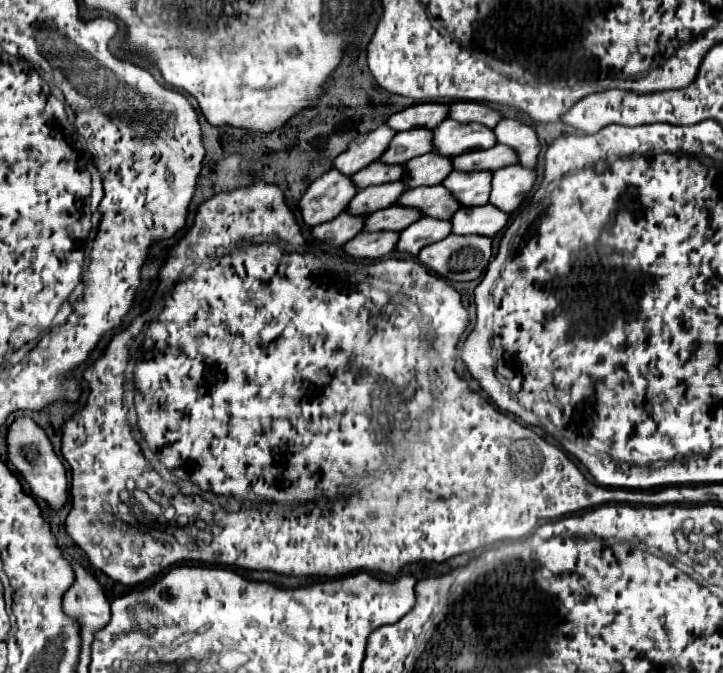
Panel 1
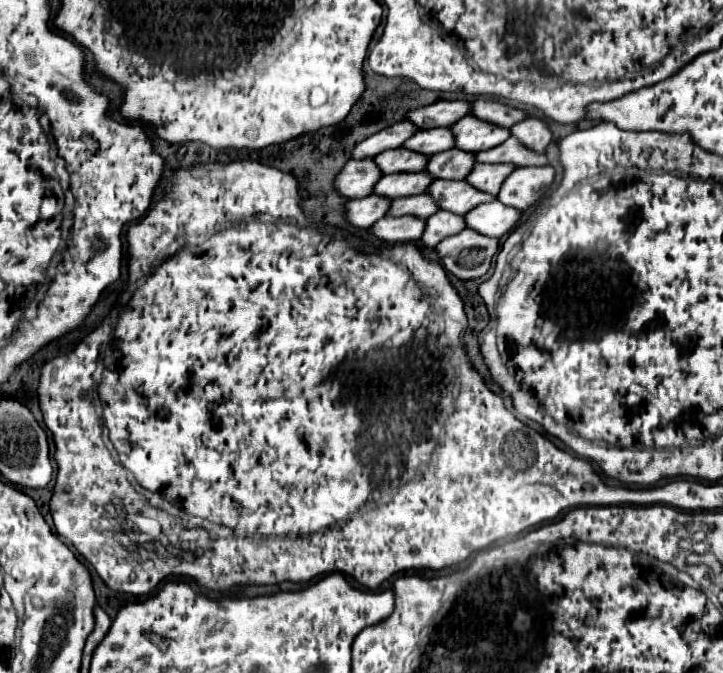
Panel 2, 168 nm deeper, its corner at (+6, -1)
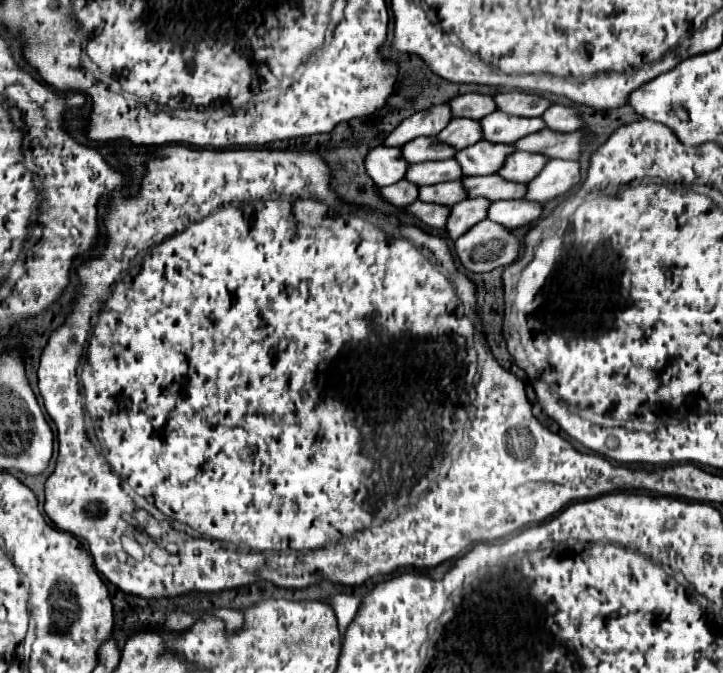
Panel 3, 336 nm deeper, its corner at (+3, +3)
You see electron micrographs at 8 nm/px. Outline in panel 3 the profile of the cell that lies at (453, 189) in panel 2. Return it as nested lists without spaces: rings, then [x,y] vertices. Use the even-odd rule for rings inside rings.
[[[497,174],[491,176],[463,176],[461,184],[467,192],[467,198],[487,198],[491,202],[495,200],[511,200],[511,198],[523,198],[525,184],[505,182],[503,178],[497,178]]]

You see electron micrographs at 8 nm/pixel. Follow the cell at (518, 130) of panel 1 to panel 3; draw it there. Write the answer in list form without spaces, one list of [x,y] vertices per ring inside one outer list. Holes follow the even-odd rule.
[[[553,104],[549,106],[541,120],[545,122],[545,128],[553,130],[553,132],[575,132],[583,126],[581,118],[577,116],[577,112],[569,106],[563,106],[563,104]]]

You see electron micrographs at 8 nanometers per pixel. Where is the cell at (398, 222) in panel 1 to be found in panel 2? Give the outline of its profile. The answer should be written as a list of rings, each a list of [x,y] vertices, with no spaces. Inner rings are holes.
[[[420,194],[420,196],[406,196],[406,198],[392,200],[388,214],[390,216],[412,214],[418,218],[430,218],[430,214],[434,214],[436,210],[438,206],[434,206],[434,198],[430,198],[428,194]]]

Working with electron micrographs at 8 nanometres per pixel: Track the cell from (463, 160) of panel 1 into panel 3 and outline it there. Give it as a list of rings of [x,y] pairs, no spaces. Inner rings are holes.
[[[541,130],[535,134],[529,134],[525,138],[519,138],[511,146],[515,150],[527,150],[537,152],[547,158],[561,158],[561,160],[577,160],[581,150],[581,138],[583,132],[571,132],[571,134],[553,134],[551,130]]]

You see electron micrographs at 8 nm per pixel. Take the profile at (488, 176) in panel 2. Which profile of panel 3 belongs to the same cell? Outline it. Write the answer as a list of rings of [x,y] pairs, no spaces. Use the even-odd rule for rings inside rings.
[[[515,152],[509,154],[503,162],[503,166],[497,170],[497,174],[509,182],[529,182],[529,178],[535,178],[547,158],[543,154],[525,154],[525,152]]]

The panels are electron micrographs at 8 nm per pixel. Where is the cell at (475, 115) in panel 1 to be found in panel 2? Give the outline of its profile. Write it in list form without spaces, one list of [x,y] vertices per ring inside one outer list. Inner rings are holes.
[[[476,100],[472,104],[472,114],[486,120],[486,122],[494,122],[498,126],[510,128],[516,122],[522,122],[522,118],[528,118],[528,114],[520,108],[512,108],[508,104],[496,102],[496,100]]]

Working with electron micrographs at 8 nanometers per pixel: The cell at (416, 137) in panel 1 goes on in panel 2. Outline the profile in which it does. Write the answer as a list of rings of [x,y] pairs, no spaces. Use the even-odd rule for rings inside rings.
[[[450,128],[420,130],[404,142],[404,148],[414,150],[414,152],[422,152],[426,156],[434,156],[438,152],[454,148],[454,134],[450,134]]]

